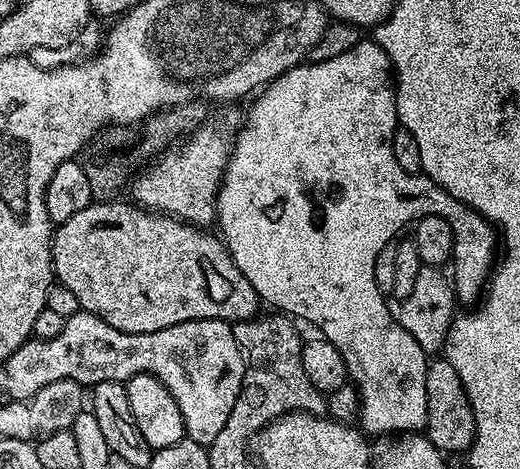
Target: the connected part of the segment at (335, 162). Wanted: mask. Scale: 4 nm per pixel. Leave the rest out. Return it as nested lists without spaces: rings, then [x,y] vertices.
[[[359,41],[346,53],[333,57],[326,61],[311,63],[305,61],[300,66],[282,73],[277,79],[272,80],[255,96],[256,104],[249,109],[248,115],[243,120],[242,126],[237,130],[236,138],[230,148],[228,164],[224,170],[224,180],[220,183],[220,191],[216,194],[216,223],[220,227],[219,234],[224,240],[224,245],[232,255],[234,265],[242,269],[242,277],[254,285],[258,297],[269,308],[283,313],[293,320],[305,319],[317,327],[319,334],[328,339],[342,353],[342,357],[348,366],[348,374],[351,382],[360,394],[359,426],[369,436],[379,437],[391,435],[401,431],[423,432],[426,428],[426,373],[428,372],[429,356],[424,353],[421,345],[402,327],[394,311],[388,308],[389,300],[378,289],[378,281],[374,281],[374,261],[378,261],[378,253],[386,249],[388,243],[393,242],[401,234],[404,226],[414,225],[425,215],[437,215],[442,217],[450,225],[454,233],[454,249],[452,258],[456,277],[454,275],[455,298],[465,299],[468,305],[475,304],[483,296],[486,284],[492,274],[492,268],[498,259],[498,231],[487,219],[483,219],[478,212],[471,207],[460,203],[446,189],[429,179],[427,175],[408,175],[398,160],[394,158],[392,138],[398,126],[396,117],[396,89],[394,86],[394,72],[390,57],[374,41]]]

